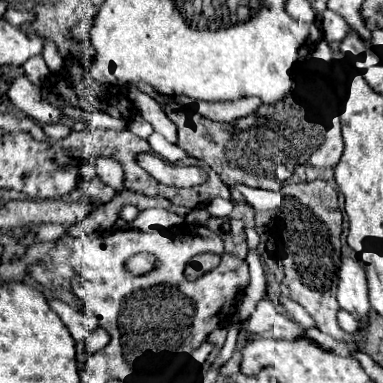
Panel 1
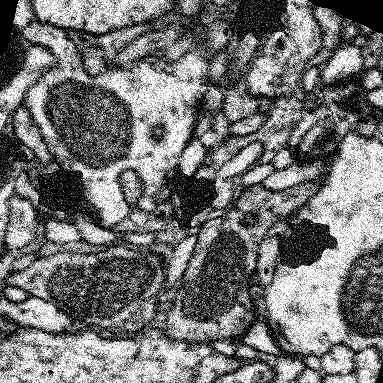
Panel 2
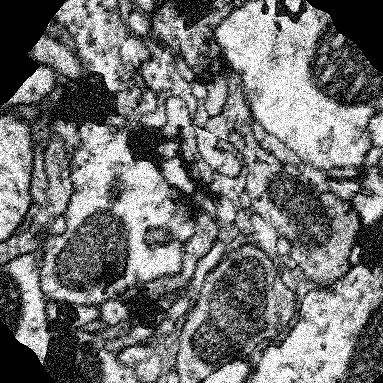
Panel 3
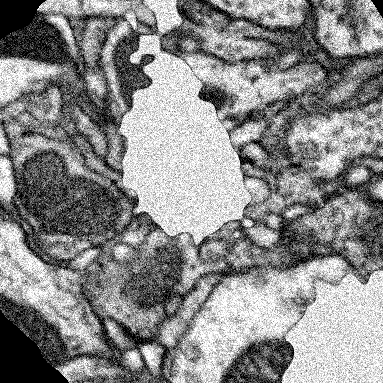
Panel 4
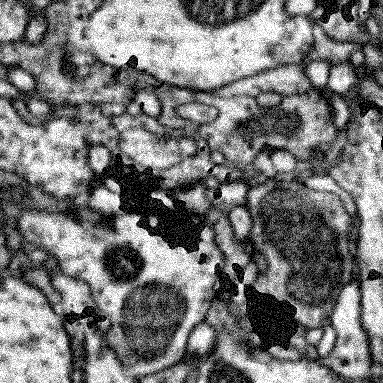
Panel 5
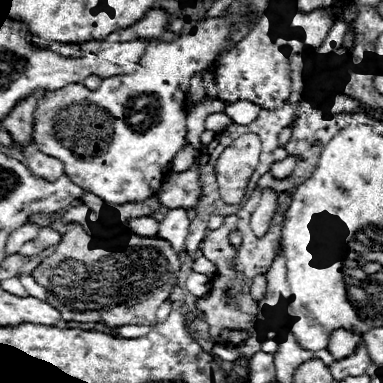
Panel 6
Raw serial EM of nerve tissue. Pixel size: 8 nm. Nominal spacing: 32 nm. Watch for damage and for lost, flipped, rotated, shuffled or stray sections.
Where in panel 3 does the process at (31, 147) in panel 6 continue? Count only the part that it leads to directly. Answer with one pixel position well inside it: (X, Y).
(110, 313)

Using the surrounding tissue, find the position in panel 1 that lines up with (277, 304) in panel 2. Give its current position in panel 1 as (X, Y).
(275, 82)

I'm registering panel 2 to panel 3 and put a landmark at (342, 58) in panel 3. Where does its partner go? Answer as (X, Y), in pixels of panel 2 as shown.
(379, 280)

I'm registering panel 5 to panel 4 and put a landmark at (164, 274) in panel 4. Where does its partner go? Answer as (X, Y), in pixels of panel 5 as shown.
(260, 123)

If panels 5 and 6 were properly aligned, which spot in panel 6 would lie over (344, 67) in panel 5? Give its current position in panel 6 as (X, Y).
(269, 371)

